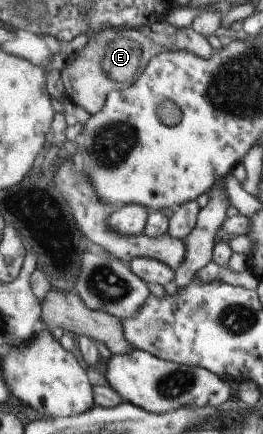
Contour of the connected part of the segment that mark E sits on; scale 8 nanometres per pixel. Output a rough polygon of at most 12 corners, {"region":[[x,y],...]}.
{"region":[[190,26],[147,36],[93,30],[60,75],[67,97],[91,115],[159,52],[213,50]]}

